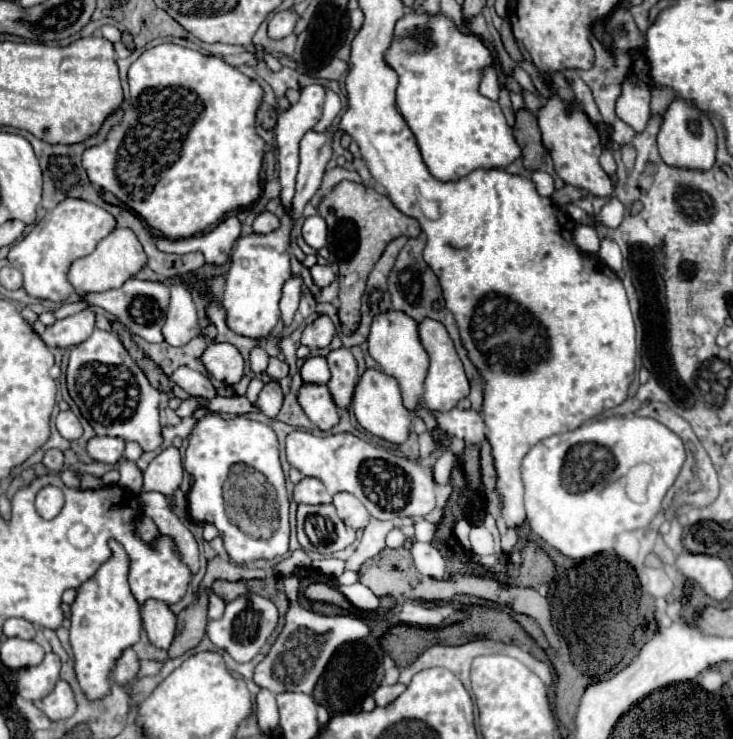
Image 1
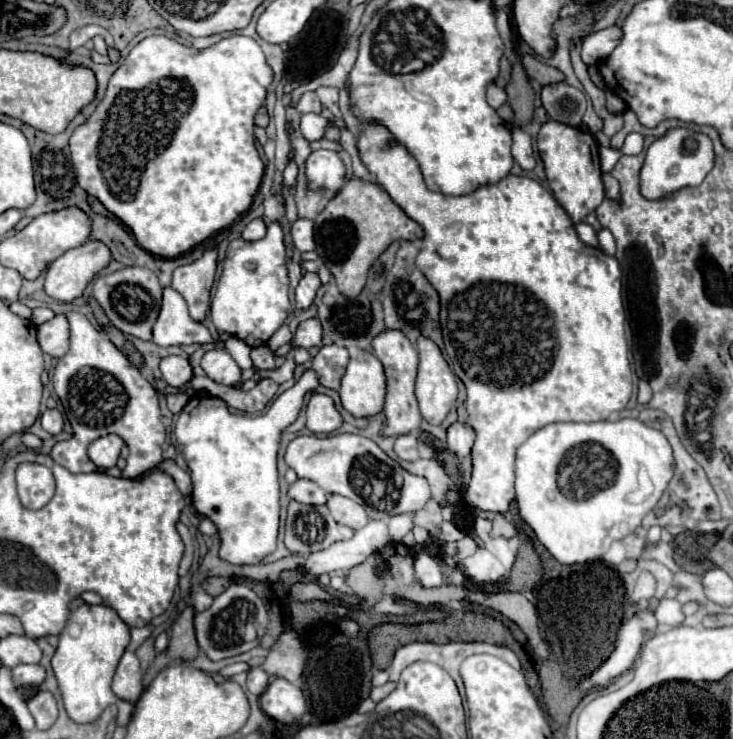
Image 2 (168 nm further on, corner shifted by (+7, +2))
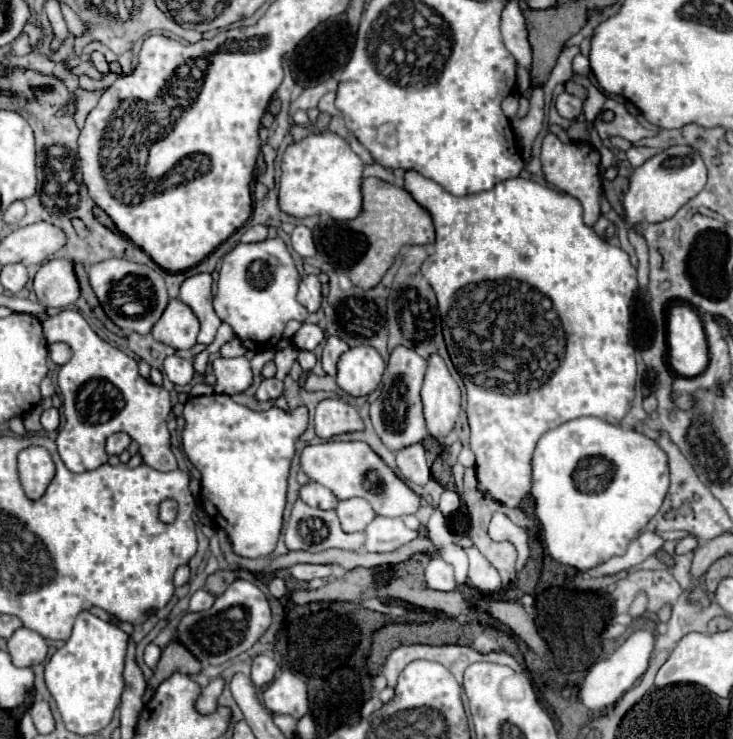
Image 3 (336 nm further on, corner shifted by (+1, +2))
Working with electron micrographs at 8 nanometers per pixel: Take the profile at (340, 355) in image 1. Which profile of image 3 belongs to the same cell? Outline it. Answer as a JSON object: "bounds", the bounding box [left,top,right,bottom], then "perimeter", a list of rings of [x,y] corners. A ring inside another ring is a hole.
{"bounds":[322,337,348,377],"perimeter":[[[328,337],[326,339],[326,345],[324,345],[324,353],[322,353],[322,365],[324,365],[324,371],[334,377],[336,375],[336,359],[340,359],[340,355],[348,349],[348,345],[342,341],[342,339],[336,339],[336,337]]]}

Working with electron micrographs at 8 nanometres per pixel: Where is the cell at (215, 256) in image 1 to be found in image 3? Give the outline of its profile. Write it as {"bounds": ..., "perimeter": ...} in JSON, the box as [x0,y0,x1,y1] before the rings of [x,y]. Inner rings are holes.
{"bounds":[180,273,222,345],"perimeter":[[[208,273],[188,277],[180,287],[180,301],[186,303],[200,321],[198,343],[202,343],[202,345],[210,345],[214,341],[216,331],[222,323],[218,319],[218,315],[214,313],[210,287],[212,287],[212,275],[208,275]]]}

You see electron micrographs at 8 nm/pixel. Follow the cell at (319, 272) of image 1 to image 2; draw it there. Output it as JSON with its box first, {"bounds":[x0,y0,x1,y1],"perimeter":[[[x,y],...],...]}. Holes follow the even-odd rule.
{"bounds":[296,273,322,309],"perimeter":[[[304,273],[304,277],[300,279],[300,283],[296,287],[296,309],[310,307],[320,285],[322,283],[320,283],[318,273]]]}

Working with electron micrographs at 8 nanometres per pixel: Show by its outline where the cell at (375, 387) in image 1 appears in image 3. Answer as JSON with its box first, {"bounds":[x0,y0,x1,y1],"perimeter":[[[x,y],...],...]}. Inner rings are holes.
{"bounds":[336,345,386,395],"perimeter":[[[358,345],[342,353],[338,361],[336,383],[350,395],[368,395],[372,393],[386,369],[382,355],[368,345]]]}

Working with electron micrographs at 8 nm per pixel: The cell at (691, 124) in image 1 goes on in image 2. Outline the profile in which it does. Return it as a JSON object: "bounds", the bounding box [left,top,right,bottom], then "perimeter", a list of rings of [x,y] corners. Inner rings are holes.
{"bounds":[640,127,714,199],"perimeter":[[[674,127],[658,137],[646,151],[646,161],[640,171],[640,191],[646,199],[660,199],[680,187],[696,187],[714,167],[714,149],[708,135],[690,131],[688,127]]]}

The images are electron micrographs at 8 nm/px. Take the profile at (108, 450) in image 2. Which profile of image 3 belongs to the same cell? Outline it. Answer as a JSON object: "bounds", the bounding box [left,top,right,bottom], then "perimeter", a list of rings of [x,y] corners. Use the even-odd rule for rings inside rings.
{"bounds":[106,433,130,455],"perimeter":[[[114,433],[106,441],[106,453],[108,455],[120,455],[128,445],[130,445],[130,435],[128,433]]]}

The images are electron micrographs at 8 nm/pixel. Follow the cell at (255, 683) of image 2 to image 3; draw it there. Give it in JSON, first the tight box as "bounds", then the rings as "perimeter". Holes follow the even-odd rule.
{"bounds":[252,655,278,687],"perimeter":[[[258,655],[252,661],[252,681],[256,687],[264,687],[264,683],[268,683],[268,679],[274,679],[278,671],[278,663],[268,657],[268,655]]]}

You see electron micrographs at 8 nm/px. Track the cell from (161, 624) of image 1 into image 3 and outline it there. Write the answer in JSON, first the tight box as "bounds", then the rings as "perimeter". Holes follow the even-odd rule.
{"bounds":[144,643,160,669],"perimeter":[[[150,643],[150,645],[144,649],[144,661],[146,661],[146,665],[148,665],[150,669],[154,669],[156,663],[158,663],[158,659],[160,659],[160,647],[156,647],[156,645]]]}

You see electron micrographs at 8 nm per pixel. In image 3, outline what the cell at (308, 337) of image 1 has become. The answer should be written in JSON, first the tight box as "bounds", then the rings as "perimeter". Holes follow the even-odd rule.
{"bounds":[290,323,324,351],"perimeter":[[[304,323],[296,333],[294,337],[290,339],[292,345],[296,349],[306,349],[306,351],[314,351],[322,341],[324,341],[324,331],[318,327],[318,325],[312,325],[312,323]]]}

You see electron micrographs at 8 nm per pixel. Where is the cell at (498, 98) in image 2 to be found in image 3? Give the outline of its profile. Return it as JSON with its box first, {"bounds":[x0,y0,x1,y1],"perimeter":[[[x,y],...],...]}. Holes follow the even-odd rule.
{"bounds":[502,95,518,121],"perimeter":[[[510,95],[502,101],[502,111],[504,115],[512,121],[516,117],[516,111],[518,111],[518,95]]]}

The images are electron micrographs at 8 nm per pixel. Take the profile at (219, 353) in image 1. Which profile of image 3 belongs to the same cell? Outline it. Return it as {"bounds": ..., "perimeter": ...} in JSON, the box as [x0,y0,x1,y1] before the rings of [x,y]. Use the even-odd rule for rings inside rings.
{"bounds":[212,357,252,395],"perimeter":[[[220,357],[212,363],[212,367],[216,375],[216,393],[236,395],[252,385],[252,369],[248,357]]]}

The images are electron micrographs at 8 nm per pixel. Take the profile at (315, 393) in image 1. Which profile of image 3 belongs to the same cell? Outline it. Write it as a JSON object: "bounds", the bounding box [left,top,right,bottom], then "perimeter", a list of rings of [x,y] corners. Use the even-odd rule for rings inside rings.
{"bounds":[314,399,364,439],"perimeter":[[[324,399],[316,407],[314,425],[316,425],[316,435],[320,439],[330,439],[342,433],[364,431],[364,423],[358,411],[342,399]]]}

